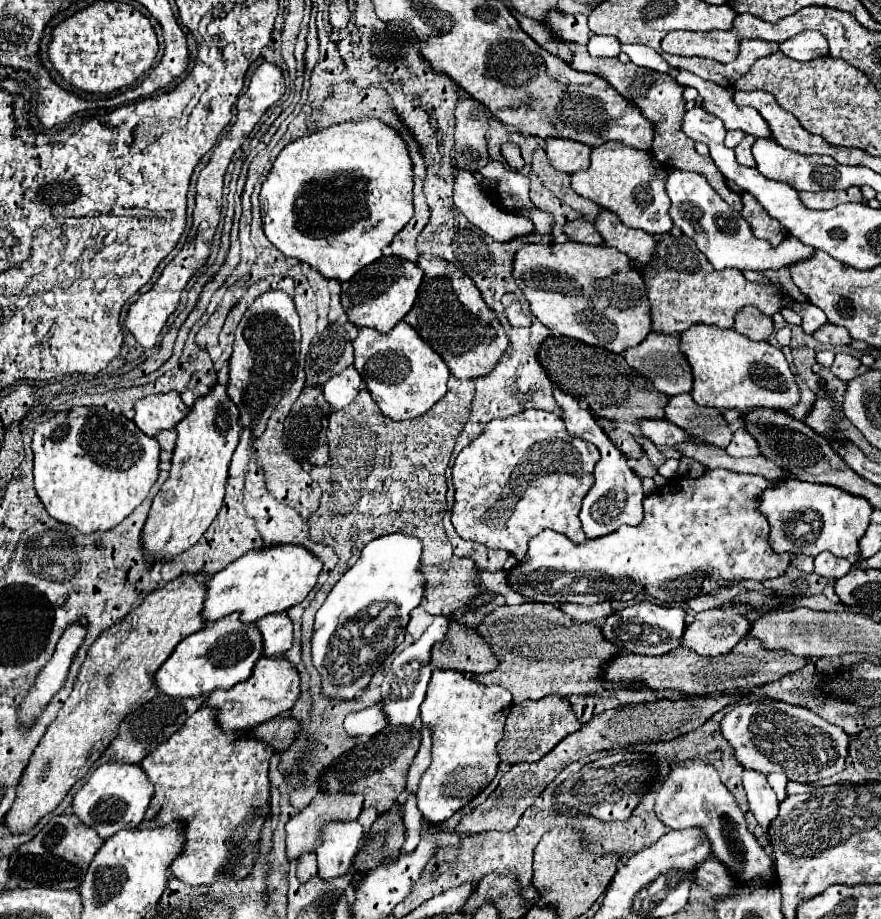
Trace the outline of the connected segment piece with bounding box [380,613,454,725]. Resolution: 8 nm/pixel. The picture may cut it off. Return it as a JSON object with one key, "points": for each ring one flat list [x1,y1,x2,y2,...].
{"points":[[446,613,446,615,436,615,434,623,424,631,424,635,412,643,410,647,406,647,394,661,392,667,386,671,384,681,382,681,382,711,386,715,388,725,412,725,418,717,418,709,420,703,424,701,424,693,430,681,430,673,432,669,428,667,430,661,430,649,436,641,444,641,444,633,448,629,448,619,454,617,454,613]]}

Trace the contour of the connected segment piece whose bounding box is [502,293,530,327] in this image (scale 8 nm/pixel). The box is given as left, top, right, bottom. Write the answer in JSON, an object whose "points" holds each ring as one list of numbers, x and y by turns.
{"points":[[512,293,504,295,502,305,504,305,504,309,506,309,506,317,508,317,508,321,510,321,512,327,528,327,528,325,530,325,530,319,522,313,520,301,518,301]]}

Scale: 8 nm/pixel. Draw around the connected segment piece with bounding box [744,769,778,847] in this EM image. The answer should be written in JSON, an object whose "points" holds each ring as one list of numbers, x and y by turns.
{"points":[[744,769,744,791,748,795,748,803,750,803,750,811,754,813,756,821,764,827,764,835,758,837,762,847,768,847,766,841,766,829,770,825,770,821,776,817,778,813,778,799,776,793,772,791,772,787,766,781,764,773,756,773,752,769]]}

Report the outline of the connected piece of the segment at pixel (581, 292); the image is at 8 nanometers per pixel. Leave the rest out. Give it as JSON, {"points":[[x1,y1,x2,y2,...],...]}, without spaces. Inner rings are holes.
{"points":[[574,241,548,243,548,245,522,243,514,257,512,277,516,285,522,289,532,315,556,335,566,335,584,341,588,345,622,353,624,349,638,345,650,333,650,303,646,293,642,301,642,277,638,269,630,263,630,259,618,249,606,245,574,243]]}

